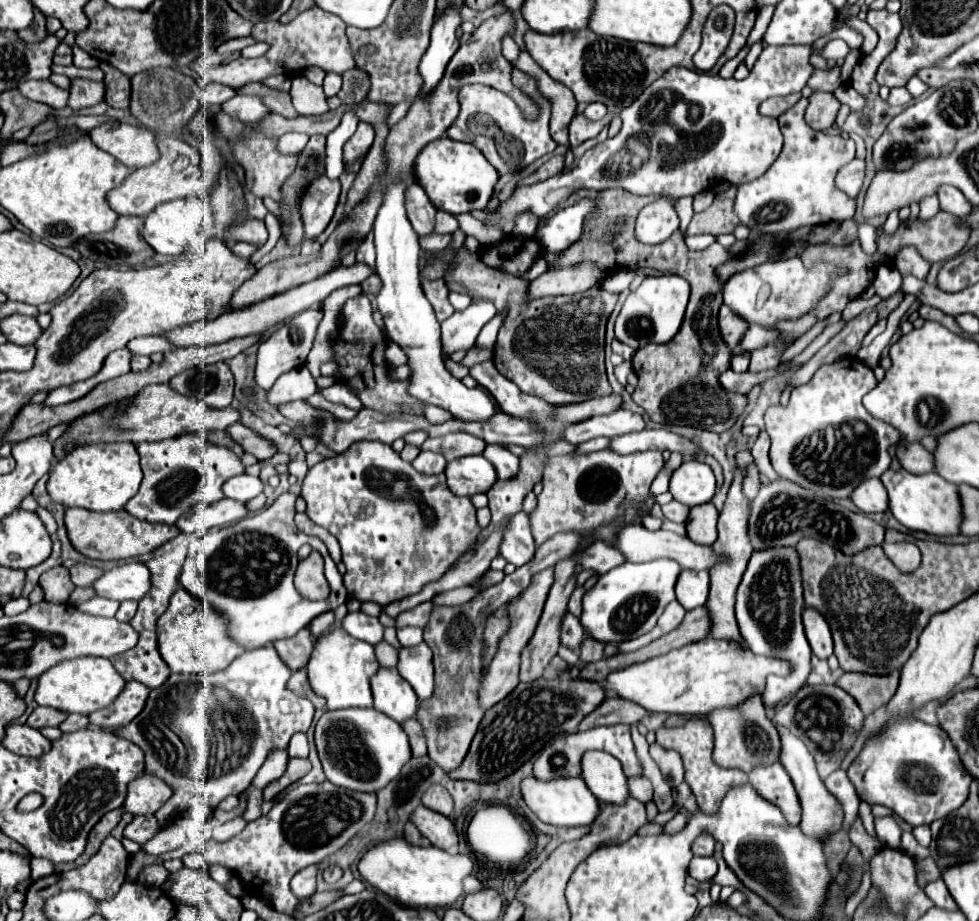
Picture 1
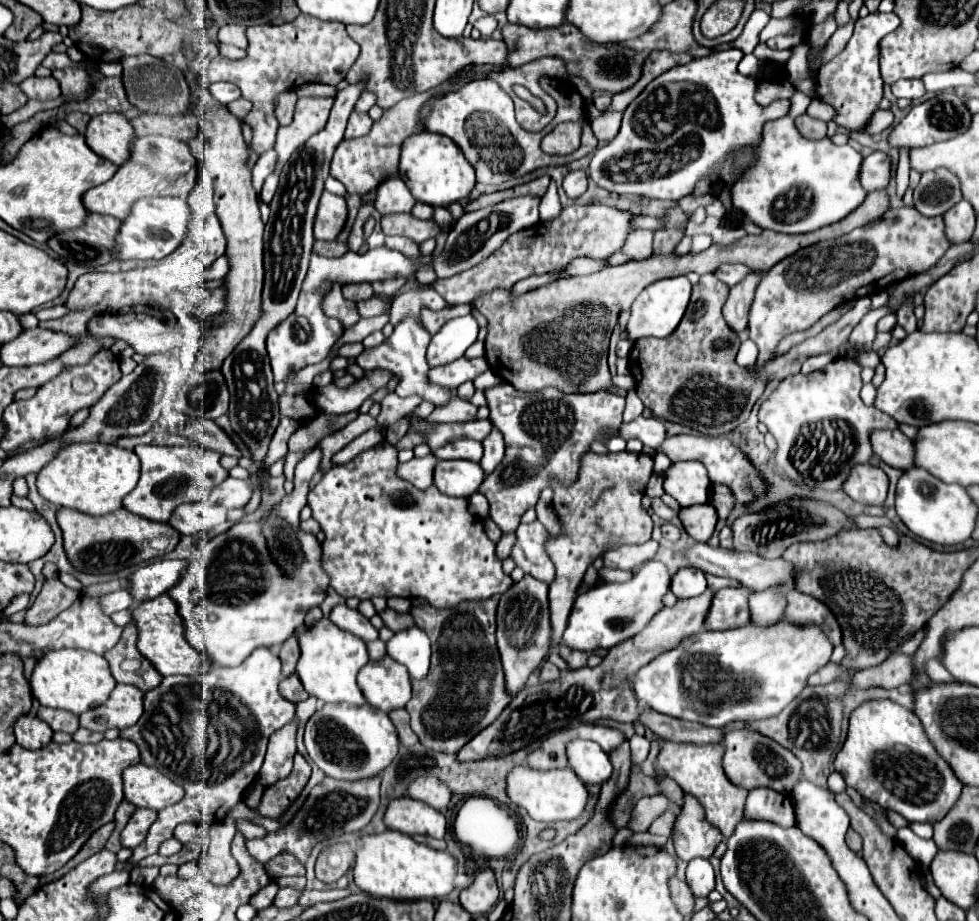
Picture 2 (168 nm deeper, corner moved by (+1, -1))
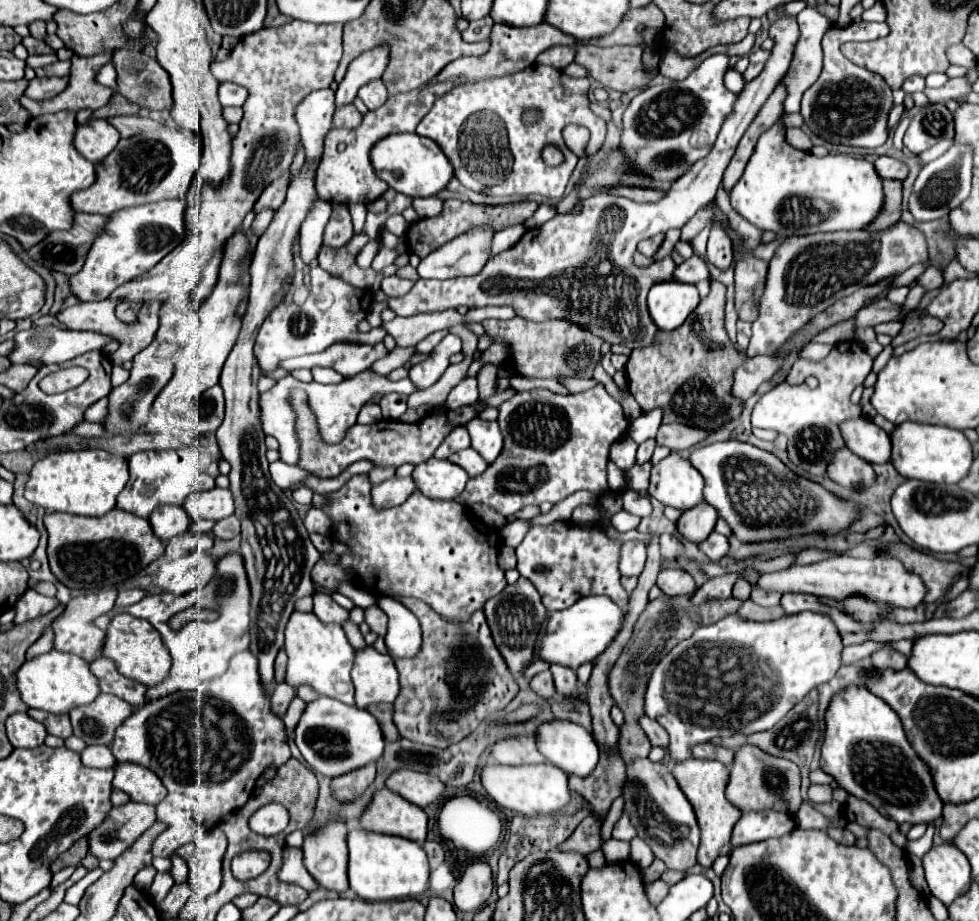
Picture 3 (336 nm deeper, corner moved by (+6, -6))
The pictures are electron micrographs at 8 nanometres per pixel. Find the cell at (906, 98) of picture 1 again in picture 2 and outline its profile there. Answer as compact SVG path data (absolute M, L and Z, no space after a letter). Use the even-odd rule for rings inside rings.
M898 80L892 84L892 94L896 98L908 98L908 100L918 100L924 96L924 84L922 80Z

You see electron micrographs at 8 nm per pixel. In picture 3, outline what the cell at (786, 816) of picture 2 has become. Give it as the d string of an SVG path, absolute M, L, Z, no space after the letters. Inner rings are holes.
M777 811L743 813L733 827L731 847L749 845L753 841L765 841L769 837L783 837L795 829L795 821L789 815Z

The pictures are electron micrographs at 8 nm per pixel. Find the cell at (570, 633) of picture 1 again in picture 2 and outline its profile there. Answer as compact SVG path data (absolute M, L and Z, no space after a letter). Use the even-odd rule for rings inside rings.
M560 644L560 656L570 664L570 668L582 668L586 664L588 654L582 650L572 650L566 644Z

